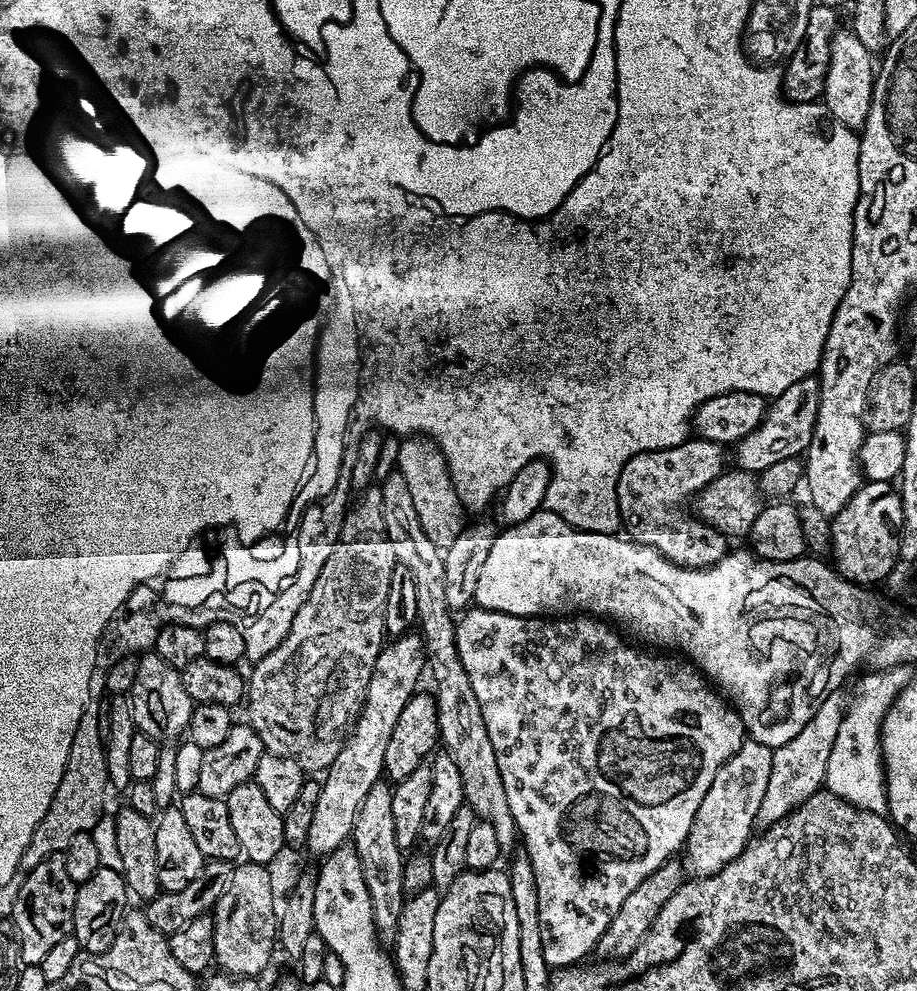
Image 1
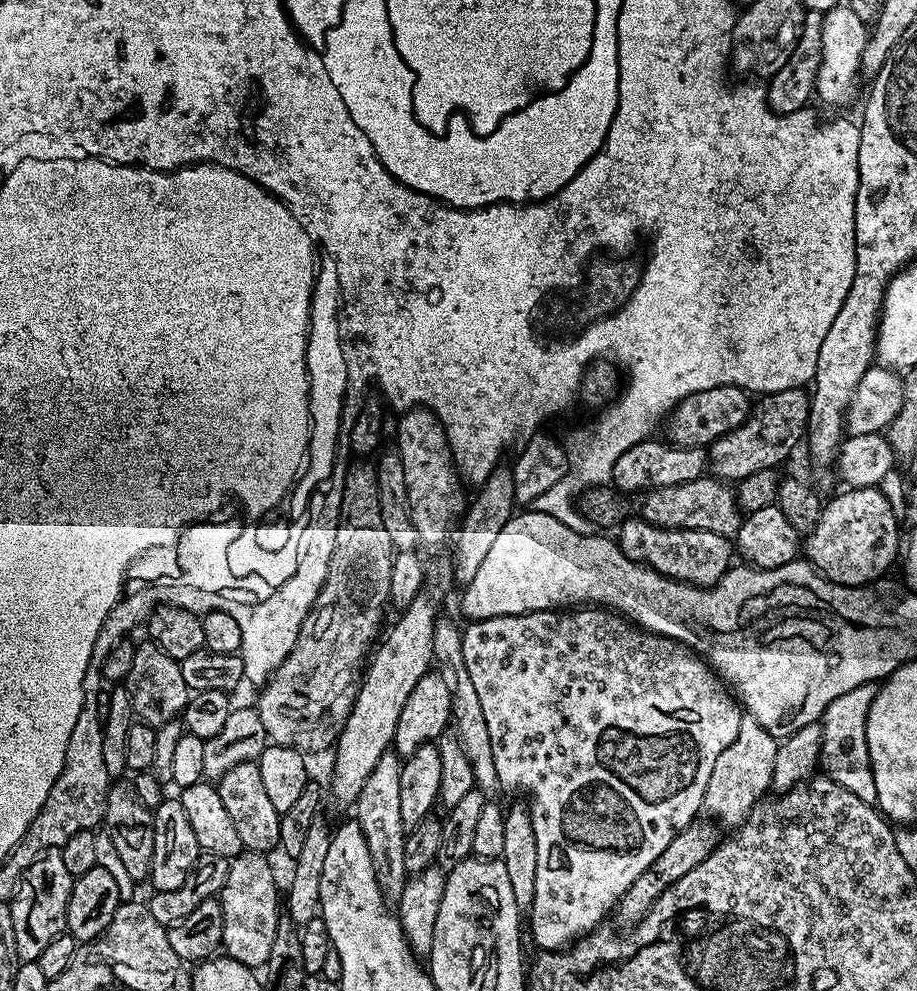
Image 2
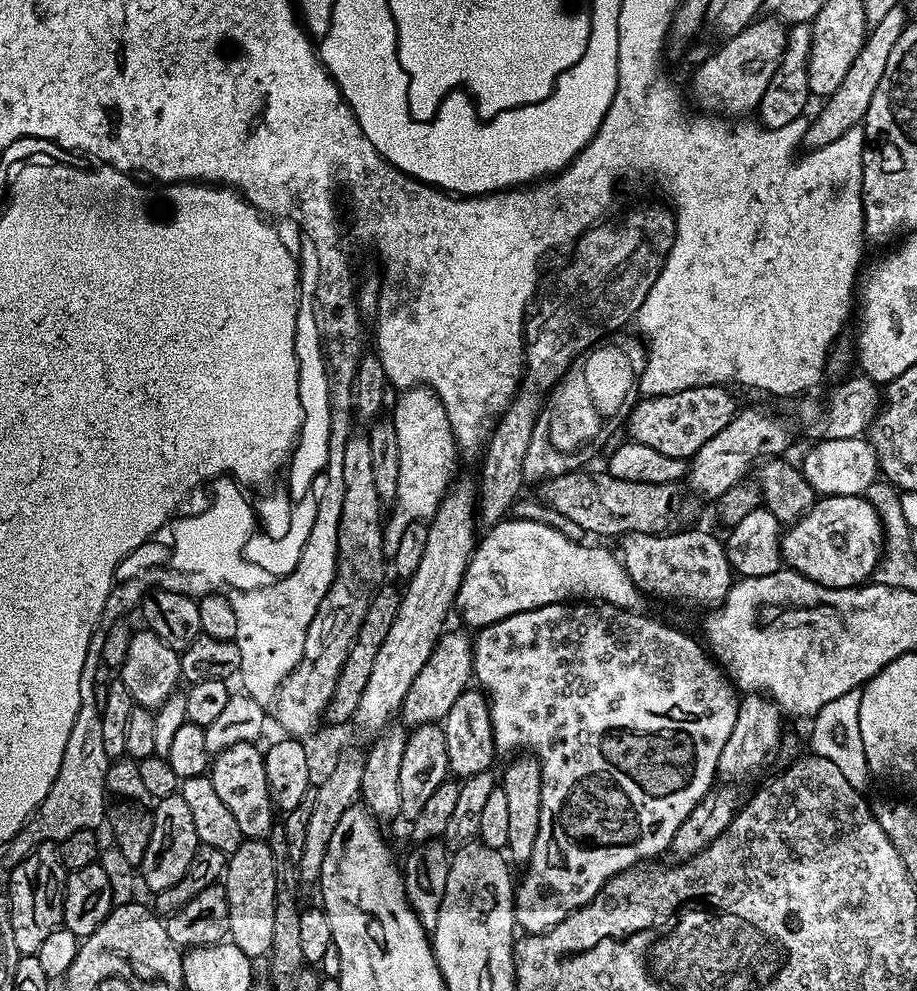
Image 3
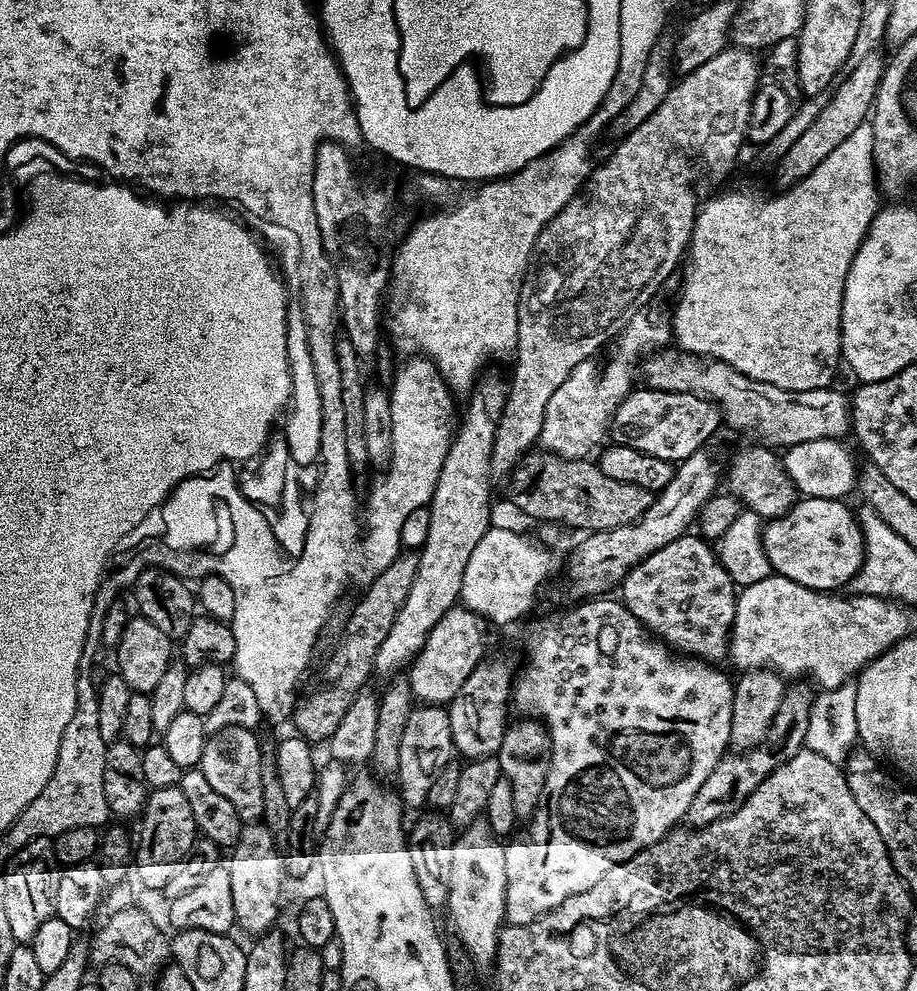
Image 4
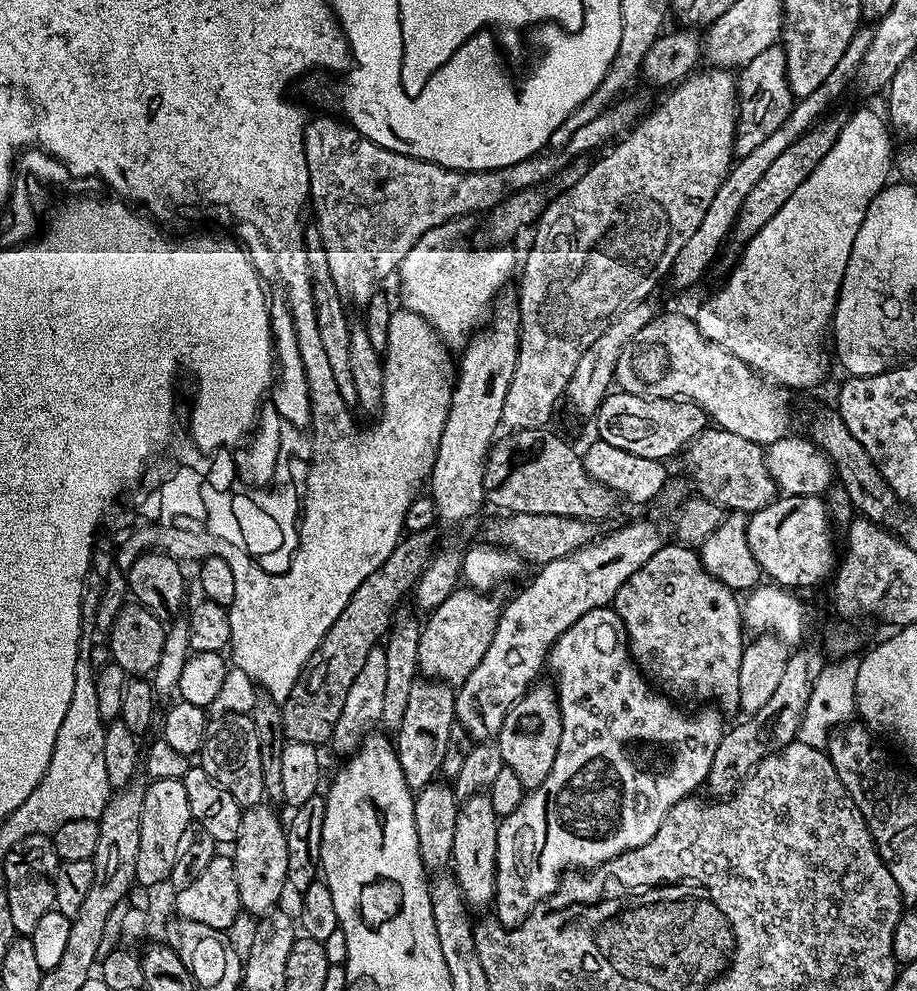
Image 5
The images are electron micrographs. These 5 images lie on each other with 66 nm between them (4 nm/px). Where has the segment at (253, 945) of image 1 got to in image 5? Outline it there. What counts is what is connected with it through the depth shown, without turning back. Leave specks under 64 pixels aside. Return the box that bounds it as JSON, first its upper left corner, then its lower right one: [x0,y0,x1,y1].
[231,802,287,918]

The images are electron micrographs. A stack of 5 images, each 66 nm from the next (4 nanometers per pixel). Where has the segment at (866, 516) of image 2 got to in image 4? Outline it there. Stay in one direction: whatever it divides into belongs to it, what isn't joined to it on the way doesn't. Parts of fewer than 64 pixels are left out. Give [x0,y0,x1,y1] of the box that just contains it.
[763,496,864,593]

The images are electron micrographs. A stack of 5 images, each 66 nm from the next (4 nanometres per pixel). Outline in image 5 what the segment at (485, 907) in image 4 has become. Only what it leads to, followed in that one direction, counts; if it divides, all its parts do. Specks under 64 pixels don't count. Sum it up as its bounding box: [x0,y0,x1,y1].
[450,794,498,905]

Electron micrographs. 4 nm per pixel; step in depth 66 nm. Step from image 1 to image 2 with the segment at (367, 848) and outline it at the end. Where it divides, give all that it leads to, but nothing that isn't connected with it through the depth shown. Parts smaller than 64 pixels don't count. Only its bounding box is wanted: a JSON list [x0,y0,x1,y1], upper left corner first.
[354,750,409,902]

